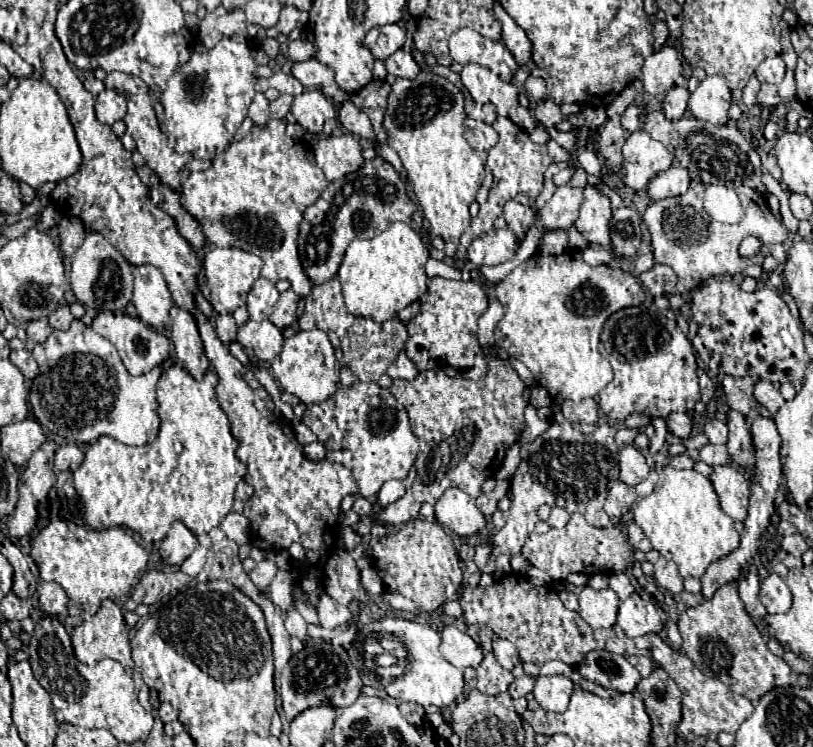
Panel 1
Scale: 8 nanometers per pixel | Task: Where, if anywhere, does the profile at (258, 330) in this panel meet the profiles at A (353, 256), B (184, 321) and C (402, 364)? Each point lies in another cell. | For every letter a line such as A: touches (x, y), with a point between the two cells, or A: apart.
A: apart
B: apart
C: apart

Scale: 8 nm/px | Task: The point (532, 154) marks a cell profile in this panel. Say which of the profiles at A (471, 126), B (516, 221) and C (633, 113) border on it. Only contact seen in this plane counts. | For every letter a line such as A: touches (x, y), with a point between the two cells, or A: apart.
A: touches (497, 139)
B: touches (504, 205)
C: apart

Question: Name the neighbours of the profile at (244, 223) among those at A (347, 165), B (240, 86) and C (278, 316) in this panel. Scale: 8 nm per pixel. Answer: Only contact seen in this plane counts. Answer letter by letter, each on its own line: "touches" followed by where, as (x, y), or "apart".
A: touches (317, 164)
B: touches (223, 152)
C: touches (295, 292)

